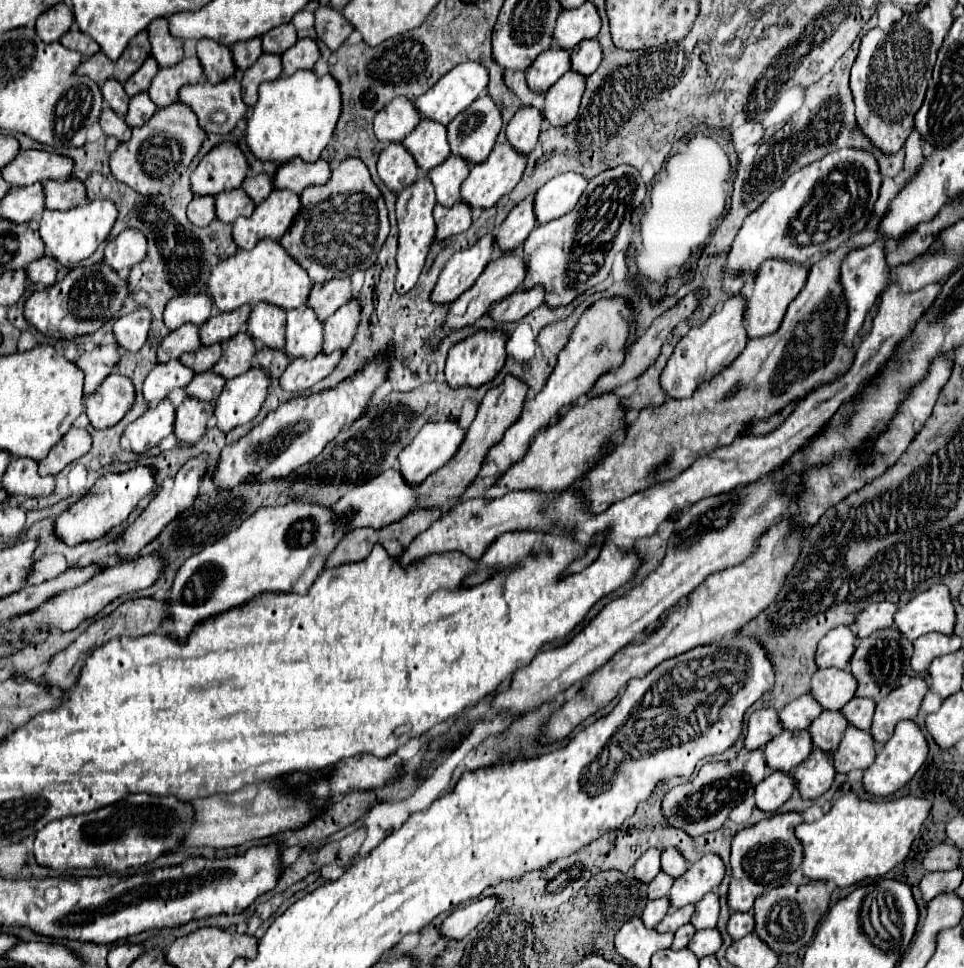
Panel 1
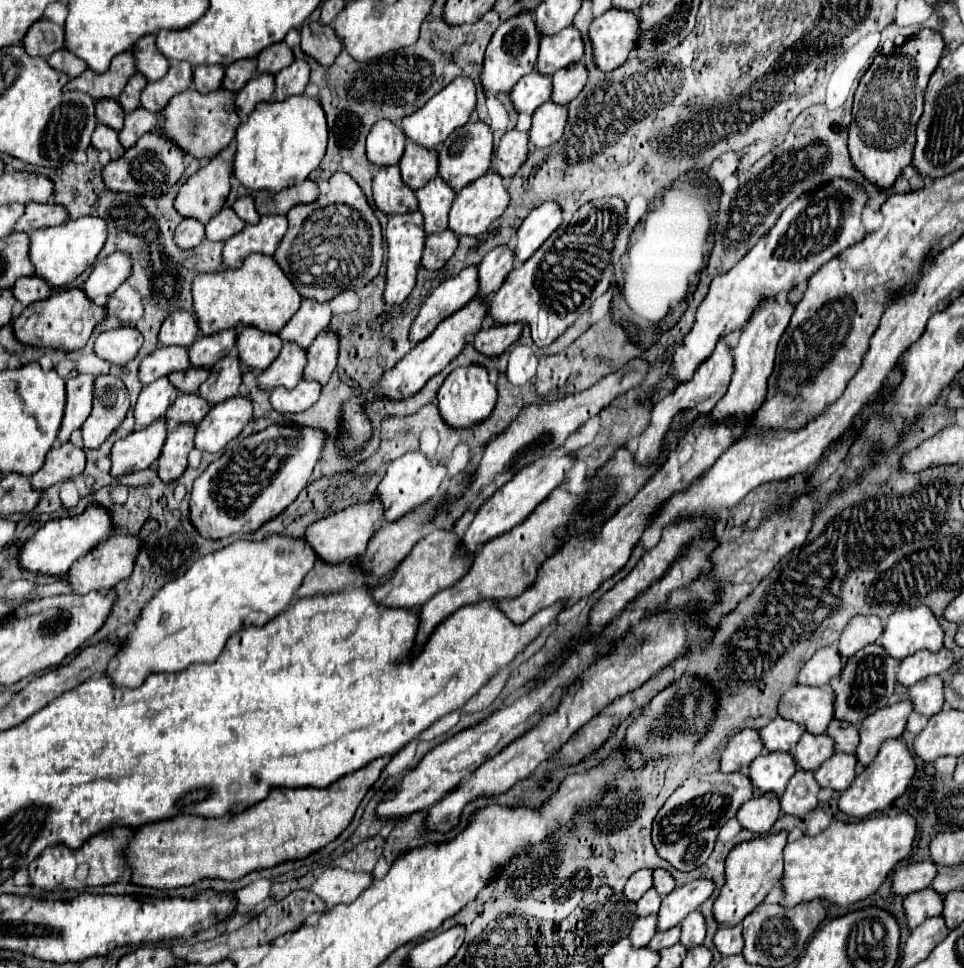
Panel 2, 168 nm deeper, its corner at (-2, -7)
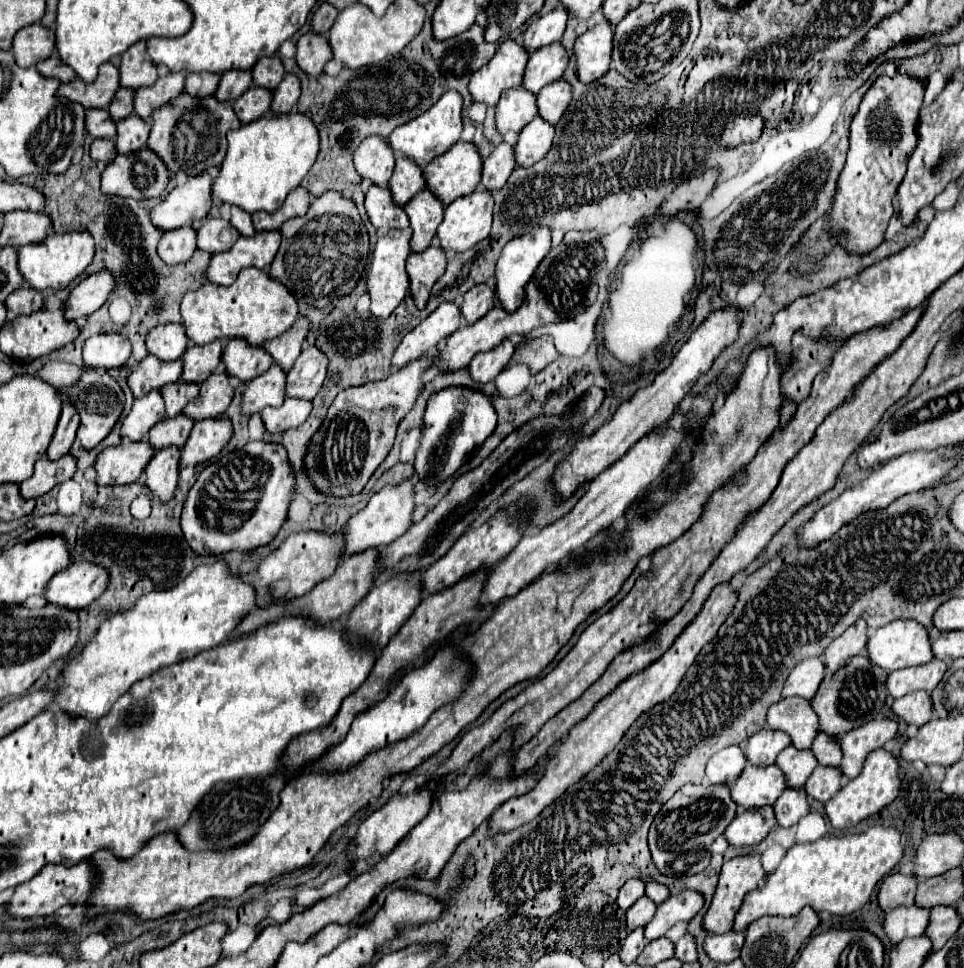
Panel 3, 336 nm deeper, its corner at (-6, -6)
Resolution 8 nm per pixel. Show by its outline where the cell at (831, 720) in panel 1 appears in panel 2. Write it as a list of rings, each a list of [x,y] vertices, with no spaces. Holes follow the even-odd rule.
[[[804,733],[792,751],[794,763],[804,771],[818,769],[834,753],[834,741],[828,735]]]

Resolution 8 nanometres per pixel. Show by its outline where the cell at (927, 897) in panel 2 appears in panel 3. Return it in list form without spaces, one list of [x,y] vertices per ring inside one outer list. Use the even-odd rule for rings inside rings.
[[[898,906],[886,914],[884,930],[888,938],[898,944],[910,936],[922,936],[930,924],[930,908],[912,906]]]

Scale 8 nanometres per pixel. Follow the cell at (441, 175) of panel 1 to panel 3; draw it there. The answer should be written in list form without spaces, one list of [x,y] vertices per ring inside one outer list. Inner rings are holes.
[[[426,188],[418,192],[404,208],[410,218],[412,232],[414,232],[412,242],[410,242],[412,252],[422,252],[422,248],[428,248],[436,238],[438,224],[442,224],[444,202]]]

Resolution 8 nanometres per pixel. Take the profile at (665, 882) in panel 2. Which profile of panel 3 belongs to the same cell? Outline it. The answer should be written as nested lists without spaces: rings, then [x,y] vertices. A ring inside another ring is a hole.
[[[648,882],[646,884],[646,896],[650,900],[654,900],[656,904],[662,904],[668,896],[670,896],[670,890],[666,884],[660,884],[660,882]]]

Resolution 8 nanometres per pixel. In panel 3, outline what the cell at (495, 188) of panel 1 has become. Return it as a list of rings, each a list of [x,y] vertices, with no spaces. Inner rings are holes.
[[[478,188],[468,196],[460,196],[446,206],[444,222],[438,228],[438,242],[444,250],[466,252],[490,234],[494,196],[486,188]]]

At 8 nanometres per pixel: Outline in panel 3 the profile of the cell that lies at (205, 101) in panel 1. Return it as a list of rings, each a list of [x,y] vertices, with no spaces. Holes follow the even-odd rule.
[[[214,96],[196,100],[190,108],[178,108],[174,104],[164,104],[152,116],[152,130],[148,138],[148,148],[158,152],[170,172],[184,172],[188,176],[196,176],[212,166],[218,166],[226,156],[226,132],[232,128],[240,128],[242,122],[232,110],[230,102],[220,102]]]

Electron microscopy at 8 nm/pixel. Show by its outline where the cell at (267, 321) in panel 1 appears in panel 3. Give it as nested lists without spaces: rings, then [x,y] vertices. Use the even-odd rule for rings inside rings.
[[[232,338],[222,352],[226,372],[242,382],[264,374],[272,366],[272,356],[264,346],[252,346],[244,338]]]

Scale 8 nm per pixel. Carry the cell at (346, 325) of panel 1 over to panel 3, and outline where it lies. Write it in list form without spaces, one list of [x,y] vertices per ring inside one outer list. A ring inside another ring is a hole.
[[[308,346],[302,350],[296,364],[288,372],[286,394],[312,400],[320,392],[326,374],[328,374],[326,354],[320,352],[320,348],[316,346]]]

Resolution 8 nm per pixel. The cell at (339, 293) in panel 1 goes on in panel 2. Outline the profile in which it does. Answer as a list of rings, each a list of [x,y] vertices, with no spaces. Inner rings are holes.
[[[304,299],[294,317],[286,323],[286,327],[278,333],[282,341],[292,341],[302,349],[308,349],[310,343],[322,333],[332,319],[332,311],[328,303],[318,303]]]

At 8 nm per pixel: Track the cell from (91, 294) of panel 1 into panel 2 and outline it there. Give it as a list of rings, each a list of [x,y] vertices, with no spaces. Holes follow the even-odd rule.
[[[68,289],[68,291],[58,291],[34,305],[28,305],[22,311],[22,315],[12,321],[12,329],[14,329],[16,341],[20,341],[22,345],[78,351],[86,345],[86,341],[92,335],[92,329],[100,325],[102,319],[104,319],[102,305],[98,307],[92,305],[92,301],[86,297],[82,289]]]

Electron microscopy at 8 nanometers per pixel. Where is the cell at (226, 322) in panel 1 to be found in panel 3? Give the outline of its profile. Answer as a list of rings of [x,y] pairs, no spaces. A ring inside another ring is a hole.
[[[214,340],[214,342],[204,344],[204,346],[192,344],[184,352],[182,362],[184,362],[182,380],[202,384],[202,380],[206,380],[206,376],[210,376],[210,374],[220,370],[220,364],[222,364],[222,342]]]

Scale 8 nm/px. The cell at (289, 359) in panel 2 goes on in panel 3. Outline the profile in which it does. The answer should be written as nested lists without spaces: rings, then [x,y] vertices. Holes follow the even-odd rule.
[[[274,364],[268,372],[248,382],[242,400],[242,412],[254,414],[266,406],[280,406],[284,398],[286,398],[286,372],[278,364]]]

